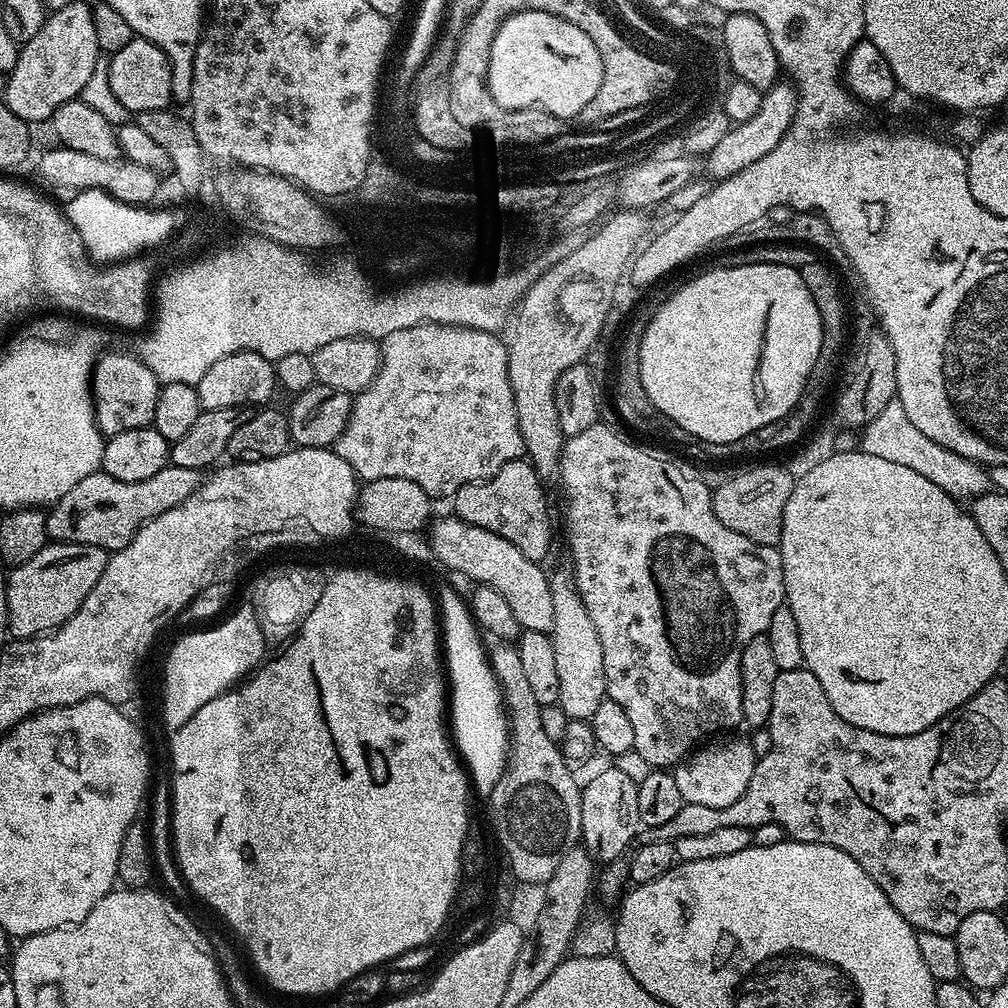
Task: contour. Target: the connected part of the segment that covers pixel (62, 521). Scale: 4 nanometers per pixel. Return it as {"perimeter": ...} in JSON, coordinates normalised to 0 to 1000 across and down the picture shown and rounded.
{"perimeter":[[[173,459],[145,474],[145,478],[117,478],[117,474],[109,474],[109,470],[102,466],[94,468],[81,474],[69,490],[47,505],[49,537],[97,542],[108,550],[116,548],[128,540],[146,516],[157,514],[157,510],[165,510],[165,506],[188,494],[199,478],[199,466],[185,466]]]}

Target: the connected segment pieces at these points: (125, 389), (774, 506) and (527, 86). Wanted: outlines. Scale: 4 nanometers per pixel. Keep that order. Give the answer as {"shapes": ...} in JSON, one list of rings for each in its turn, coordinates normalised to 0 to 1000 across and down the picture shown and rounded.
{"shapes":[[[[107,349],[103,353],[102,350],[91,367],[91,402],[99,430],[106,435],[121,431],[124,427],[150,425],[160,384],[155,372],[146,365],[138,352]]],[[[754,460],[739,468],[730,468],[723,476],[715,478],[706,488],[708,510],[716,522],[724,522],[728,530],[744,534],[744,538],[773,541],[776,534],[776,510],[784,495],[788,472],[770,460]]],[[[534,10],[509,12],[496,23],[486,50],[483,75],[484,90],[494,105],[507,108],[537,107],[550,115],[570,117],[577,105],[581,105],[589,93],[593,93],[596,85],[597,58],[593,50],[589,50],[589,42],[585,42],[585,38],[581,38],[573,26]]]]}

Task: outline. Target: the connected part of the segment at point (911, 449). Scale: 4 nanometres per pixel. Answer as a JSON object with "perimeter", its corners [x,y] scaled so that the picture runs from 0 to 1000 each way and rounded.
{"perimeter":[[[888,396],[881,399],[879,405],[875,407],[872,418],[865,418],[858,422],[854,432],[856,432],[855,440],[853,440],[854,447],[876,454],[879,458],[890,459],[910,467],[945,495],[965,496],[983,487],[983,469],[975,461],[954,454],[952,450],[938,446],[925,435],[920,435],[919,431],[907,423],[907,419],[900,414],[893,397]]]}

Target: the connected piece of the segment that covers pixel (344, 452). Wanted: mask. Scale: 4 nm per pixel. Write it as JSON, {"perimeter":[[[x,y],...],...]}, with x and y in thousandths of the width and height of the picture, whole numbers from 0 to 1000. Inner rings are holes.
{"perimeter":[[[416,321],[407,323],[407,327],[395,327],[392,331],[382,333],[375,341],[377,364],[373,367],[371,379],[360,389],[352,390],[349,405],[345,408],[345,418],[339,431],[333,437],[331,447],[343,456],[353,467],[358,477],[364,478],[375,474],[407,474],[423,486],[430,494],[436,492],[447,493],[460,480],[473,480],[475,476],[485,476],[502,458],[510,458],[521,451],[518,427],[514,423],[514,407],[510,403],[510,387],[506,383],[504,370],[503,340],[490,329],[470,327],[469,325],[455,325],[445,321]]]}

